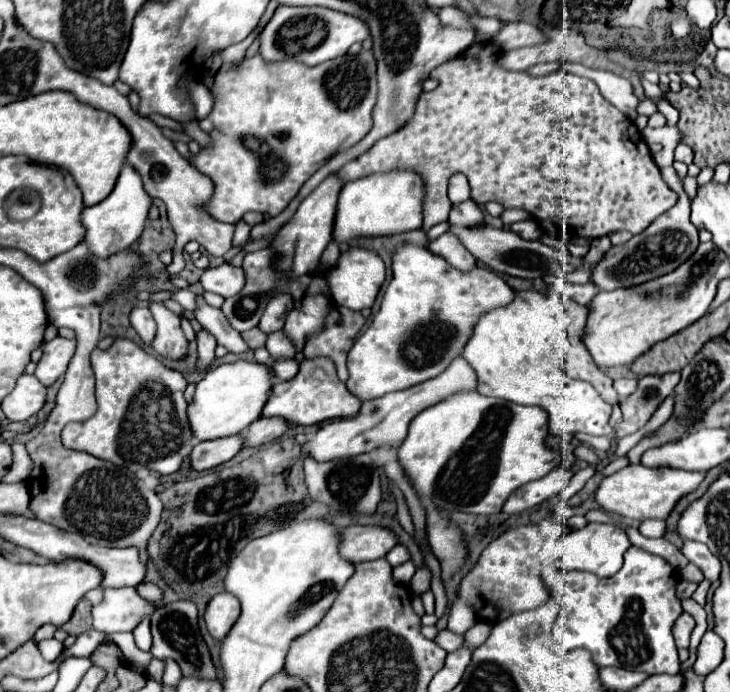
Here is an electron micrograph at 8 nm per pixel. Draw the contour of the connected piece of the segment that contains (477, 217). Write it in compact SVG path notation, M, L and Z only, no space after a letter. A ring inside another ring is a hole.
M473 200L465 203L457 203L451 207L449 221L453 225L463 225L463 227L476 227L484 223L484 216L478 204Z

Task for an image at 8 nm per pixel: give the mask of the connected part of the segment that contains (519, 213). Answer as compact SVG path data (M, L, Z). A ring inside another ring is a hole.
M505 209L501 213L501 221L503 221L505 227L509 227L509 225L513 225L517 221L525 221L527 217L529 217L529 213L523 211L523 209Z

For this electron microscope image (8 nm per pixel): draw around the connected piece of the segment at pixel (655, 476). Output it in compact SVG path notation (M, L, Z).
M627 465L625 469L605 477L597 489L595 489L595 503L607 511L615 513L625 519L667 519L671 509L675 507L677 499L685 493L691 493L705 473L697 471L681 471L681 469L669 469L669 467L659 467L659 469L649 469L643 465Z

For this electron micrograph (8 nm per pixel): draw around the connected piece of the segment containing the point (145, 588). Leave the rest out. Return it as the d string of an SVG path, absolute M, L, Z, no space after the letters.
M143 581L143 583L139 583L139 585L135 587L135 591L137 591L143 599L147 599L147 601L153 601L153 603L161 603L161 601L163 601L163 591L161 591L157 585L153 585L153 583Z

